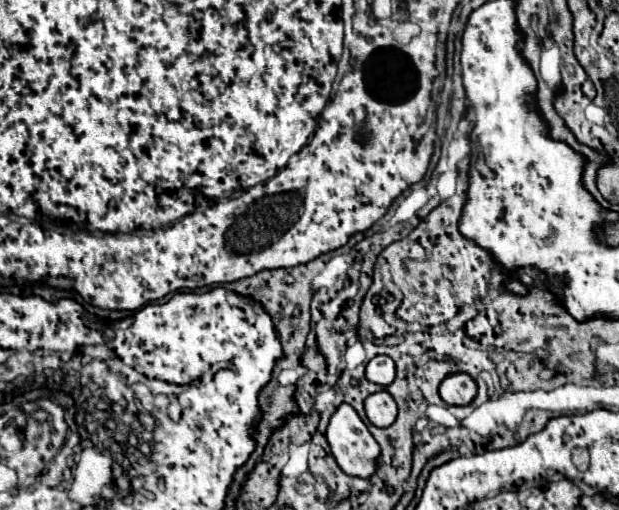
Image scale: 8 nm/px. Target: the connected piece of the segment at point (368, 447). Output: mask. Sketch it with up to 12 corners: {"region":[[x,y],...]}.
{"region":[[349,403],[327,427],[339,467],[371,477],[379,445]]}

